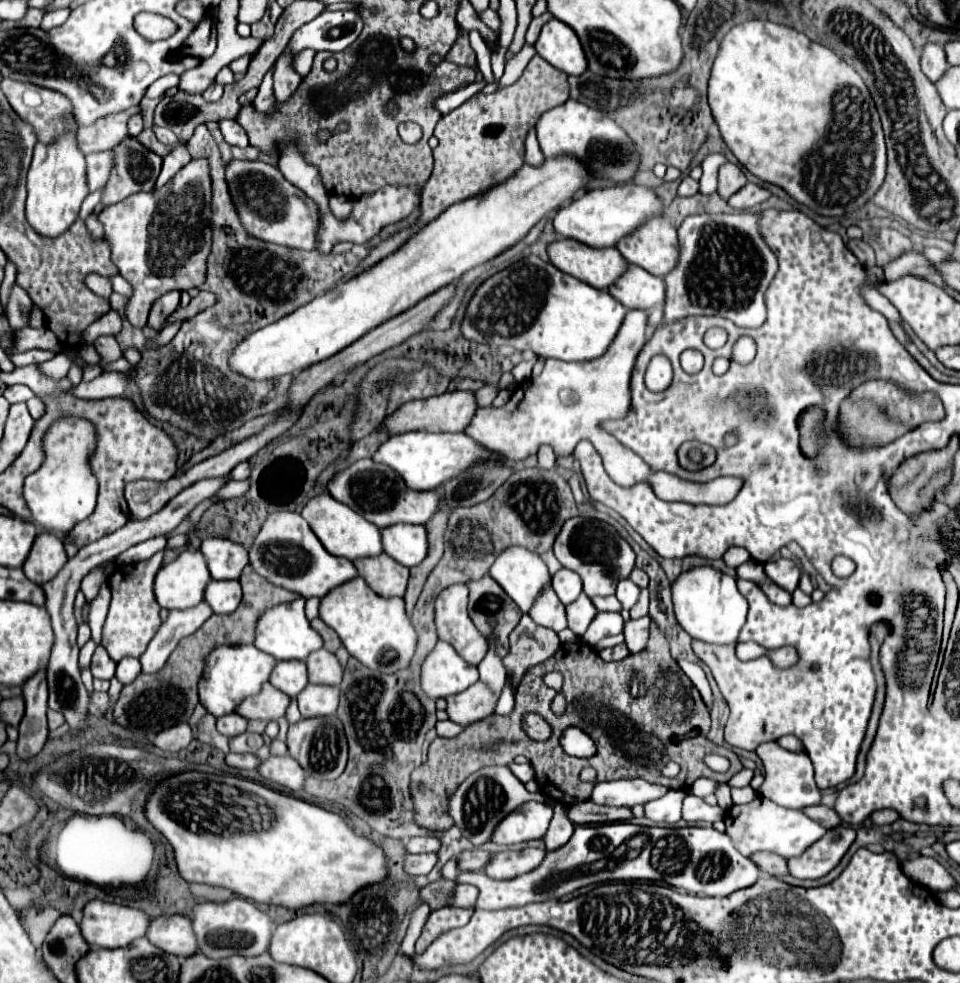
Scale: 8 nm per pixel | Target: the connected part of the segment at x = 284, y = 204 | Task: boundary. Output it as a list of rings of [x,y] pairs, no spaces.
[[[232,160],[226,166],[226,184],[232,204],[238,210],[240,222],[248,234],[278,246],[302,250],[316,248],[314,238],[318,230],[318,208],[306,194],[302,194],[302,190],[286,182],[278,168],[272,168],[264,162]]]

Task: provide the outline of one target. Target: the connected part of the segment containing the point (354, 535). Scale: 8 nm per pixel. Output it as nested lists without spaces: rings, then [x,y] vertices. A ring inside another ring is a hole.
[[[328,492],[318,494],[312,500],[308,500],[308,504],[302,510],[302,518],[308,522],[308,526],[318,536],[322,546],[334,556],[344,556],[344,558],[354,562],[358,558],[378,556],[378,554],[384,552],[380,530],[372,522],[368,522],[360,514],[356,514],[352,508],[348,508],[342,502],[334,500]]]

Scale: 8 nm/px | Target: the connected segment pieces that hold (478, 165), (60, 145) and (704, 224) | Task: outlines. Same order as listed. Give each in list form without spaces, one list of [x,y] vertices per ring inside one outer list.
[[[532,58],[524,74],[512,86],[504,86],[494,94],[478,92],[454,112],[442,116],[434,130],[434,136],[440,140],[440,144],[434,148],[434,172],[422,190],[420,216],[416,224],[396,232],[394,236],[388,236],[374,246],[352,274],[364,272],[388,254],[394,254],[394,250],[398,250],[418,228],[438,218],[448,206],[484,194],[492,186],[506,182],[506,178],[512,178],[520,166],[524,166],[524,140],[536,126],[538,118],[546,110],[568,100],[566,78],[568,76],[564,72],[552,68],[544,58]]]
[[[76,130],[60,136],[54,144],[36,144],[32,166],[28,170],[28,200],[26,218],[28,224],[44,238],[56,238],[64,234],[76,220],[82,200],[88,196],[86,186],[86,162],[84,154],[74,142]]]
[[[734,214],[734,224],[730,224],[730,234],[728,234],[728,224],[722,218],[686,216],[682,226],[678,228],[678,240],[682,252],[680,262],[664,278],[666,282],[664,322],[666,324],[676,322],[688,316],[722,316],[742,328],[762,326],[766,320],[764,292],[778,270],[778,260],[760,234],[760,214]]]

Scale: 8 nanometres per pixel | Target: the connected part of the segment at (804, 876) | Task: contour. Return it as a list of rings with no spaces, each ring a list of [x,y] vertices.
[[[838,826],[828,830],[824,838],[820,838],[814,846],[806,850],[806,854],[798,858],[788,858],[788,868],[794,878],[800,880],[818,880],[834,870],[848,848],[856,838],[856,830],[850,826]]]

